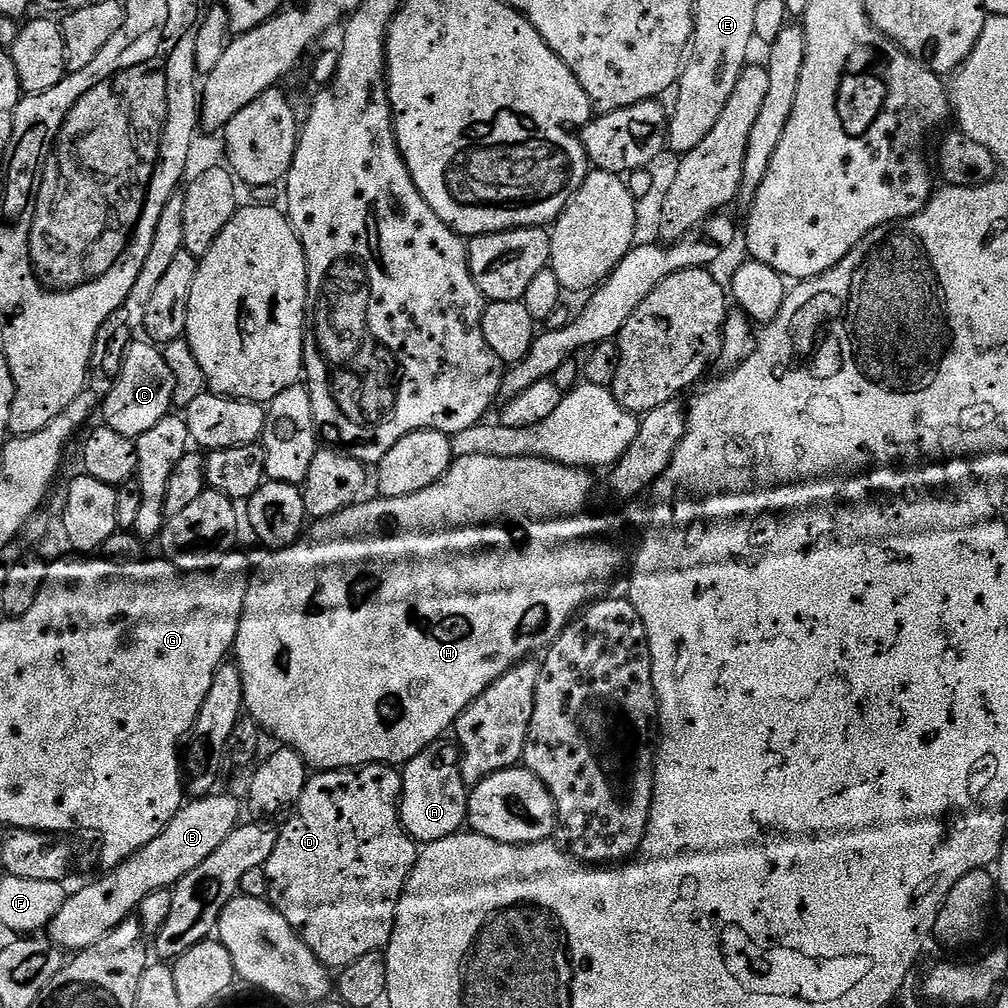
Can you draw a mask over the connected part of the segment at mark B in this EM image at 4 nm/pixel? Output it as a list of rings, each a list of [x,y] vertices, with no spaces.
[[[220,795],[202,796],[185,803],[154,842],[142,846],[129,860],[104,874],[108,876],[78,889],[73,896],[71,893],[62,910],[49,922],[47,939],[72,954],[94,946],[94,942],[129,919],[150,894],[163,888],[171,889],[184,875],[201,865],[242,820],[239,802],[232,796]]]

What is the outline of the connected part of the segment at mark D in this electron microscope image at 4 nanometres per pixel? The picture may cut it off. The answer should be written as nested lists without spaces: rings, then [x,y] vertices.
[[[365,764],[363,768],[342,768],[339,772],[317,771],[309,775],[306,786],[302,790],[300,800],[291,809],[288,821],[284,824],[284,829],[279,829],[277,845],[271,854],[268,863],[263,867],[266,878],[268,879],[267,899],[271,901],[278,914],[286,918],[293,931],[300,936],[302,942],[313,951],[313,954],[329,970],[339,970],[358,962],[362,954],[379,952],[387,949],[394,922],[396,921],[396,907],[400,901],[400,896],[404,892],[404,887],[408,881],[408,875],[416,865],[418,855],[418,844],[404,831],[400,819],[400,806],[398,801],[401,799],[403,790],[403,778],[401,769],[391,764]]]

